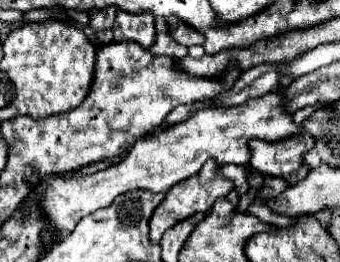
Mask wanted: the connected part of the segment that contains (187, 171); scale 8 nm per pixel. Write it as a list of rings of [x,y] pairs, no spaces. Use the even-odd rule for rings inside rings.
[[[267,93],[233,109],[201,109],[187,121],[171,125],[169,129],[165,129],[165,133],[145,135],[135,143],[135,147],[125,155],[121,163],[111,165],[101,173],[71,179],[67,179],[65,175],[47,175],[25,199],[21,207],[23,217],[29,217],[31,207],[37,207],[49,221],[49,225],[59,229],[63,235],[69,235],[85,215],[101,207],[109,207],[121,193],[133,189],[169,191],[175,183],[197,175],[203,163],[211,157],[217,159],[219,165],[247,165],[251,157],[251,151],[247,147],[249,139],[281,141],[295,133],[303,133],[303,127],[295,125],[291,121],[291,115],[283,113],[281,93]]]

